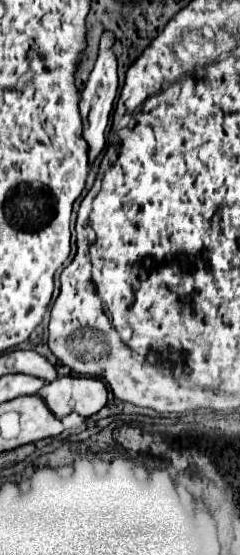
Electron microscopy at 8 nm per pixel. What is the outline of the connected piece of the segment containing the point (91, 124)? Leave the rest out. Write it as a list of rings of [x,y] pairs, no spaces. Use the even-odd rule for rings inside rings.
[[[106,30],[100,38],[100,50],[98,50],[98,60],[96,60],[96,66],[94,70],[90,72],[90,78],[82,90],[82,102],[80,102],[80,114],[84,118],[84,138],[88,142],[88,158],[90,162],[98,156],[98,152],[104,148],[104,130],[106,130],[106,124],[108,124],[108,116],[110,116],[110,110],[112,110],[112,102],[116,98],[116,90],[118,90],[118,74],[116,74],[116,68],[118,68],[118,62],[116,62],[116,56],[112,52],[112,46],[114,46],[116,38],[114,38],[114,32]]]

